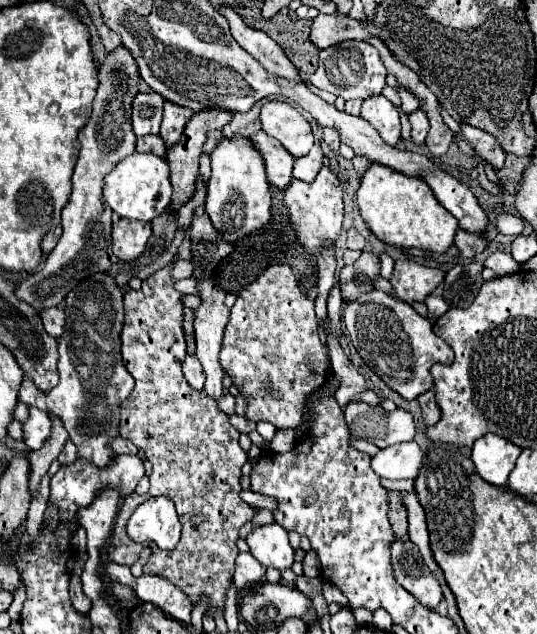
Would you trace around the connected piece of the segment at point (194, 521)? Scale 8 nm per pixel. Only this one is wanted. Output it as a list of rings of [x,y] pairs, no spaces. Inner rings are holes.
[[[166,266],[154,272],[142,282],[138,292],[130,290],[124,296],[124,328],[120,334],[122,362],[134,376],[134,390],[120,406],[118,434],[144,450],[154,470],[150,474],[150,490],[144,496],[130,496],[120,504],[106,554],[108,560],[116,564],[132,566],[146,546],[128,540],[128,518],[140,502],[168,496],[176,504],[182,536],[174,550],[150,548],[152,554],[144,564],[144,574],[168,578],[188,594],[192,604],[198,604],[202,594],[208,596],[208,614],[212,616],[216,608],[222,610],[226,590],[232,582],[234,558],[238,556],[238,530],[254,516],[254,510],[238,496],[240,468],[246,462],[246,452],[238,444],[240,432],[230,424],[214,398],[190,388],[182,376],[182,360],[186,358],[182,330],[184,306],[180,302],[182,294],[172,286],[170,268],[172,266]]]

